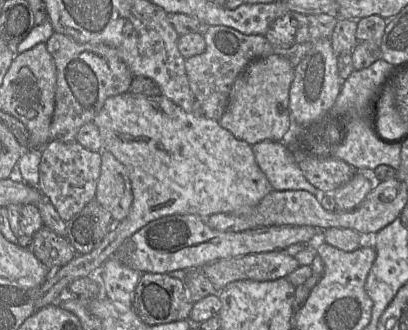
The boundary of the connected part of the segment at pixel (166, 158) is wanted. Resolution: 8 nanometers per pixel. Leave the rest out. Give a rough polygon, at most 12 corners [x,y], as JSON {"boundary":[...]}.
{"boundary":[[163,95],[95,116],[133,202],[90,253],[50,270],[59,304],[151,221],[232,213],[274,189],[252,146]]}

